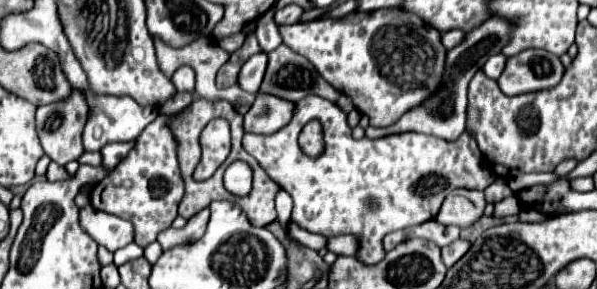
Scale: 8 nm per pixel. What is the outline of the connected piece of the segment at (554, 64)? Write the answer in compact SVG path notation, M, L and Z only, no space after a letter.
M526 49L508 57L498 85L504 95L520 95L558 85L562 73L564 67L556 55L540 49Z

